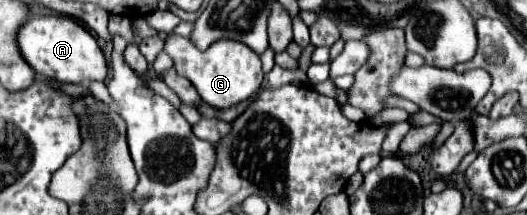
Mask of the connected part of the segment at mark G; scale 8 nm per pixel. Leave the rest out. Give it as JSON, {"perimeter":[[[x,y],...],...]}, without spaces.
{"perimeter":[[[167,34],[163,50],[173,58],[175,70],[181,76],[185,76],[197,88],[203,102],[207,102],[213,108],[229,108],[247,100],[257,92],[257,88],[263,82],[259,56],[251,52],[251,48],[247,48],[245,44],[239,44],[237,40],[217,40],[215,44],[211,44],[211,48],[199,50],[191,42],[191,38]]]}

